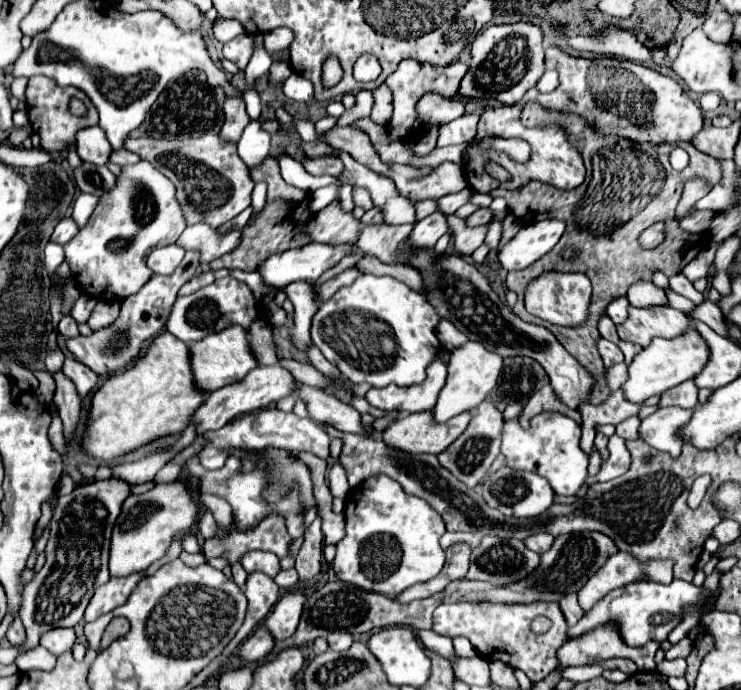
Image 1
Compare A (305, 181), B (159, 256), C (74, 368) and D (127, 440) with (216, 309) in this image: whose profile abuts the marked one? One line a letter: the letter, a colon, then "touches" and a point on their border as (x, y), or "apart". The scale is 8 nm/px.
A: apart
B: apart
C: apart
D: touches (176, 336)

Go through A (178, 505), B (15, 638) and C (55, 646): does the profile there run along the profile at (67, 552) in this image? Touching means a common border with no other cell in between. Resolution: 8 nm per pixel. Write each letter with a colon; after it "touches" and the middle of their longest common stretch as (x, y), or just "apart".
A: touches (111, 535)
B: touches (23, 628)
C: touches (53, 628)

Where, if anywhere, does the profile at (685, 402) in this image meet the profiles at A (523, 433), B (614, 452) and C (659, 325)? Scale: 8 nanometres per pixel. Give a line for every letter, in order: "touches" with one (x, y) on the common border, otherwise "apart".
A: apart
B: apart
C: apart

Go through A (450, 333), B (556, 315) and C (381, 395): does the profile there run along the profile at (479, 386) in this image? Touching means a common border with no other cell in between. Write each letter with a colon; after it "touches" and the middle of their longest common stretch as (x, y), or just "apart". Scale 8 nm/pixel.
A: touches (459, 346)
B: apart
C: touches (441, 387)

